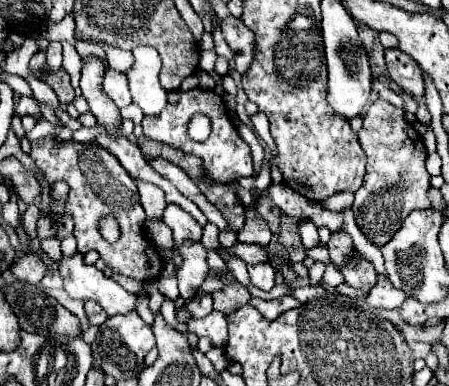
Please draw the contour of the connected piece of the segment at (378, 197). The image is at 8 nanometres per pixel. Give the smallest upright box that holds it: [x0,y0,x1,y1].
[353,99,429,247]

